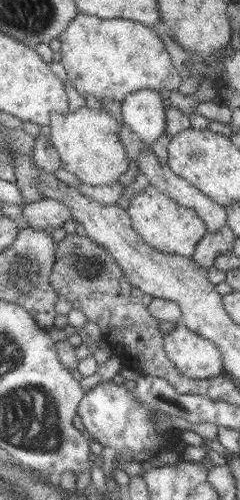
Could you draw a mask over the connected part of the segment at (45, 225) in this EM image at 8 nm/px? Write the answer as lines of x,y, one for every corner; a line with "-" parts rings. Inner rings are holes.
44,199
24,205
25,218
29,225
54,233
73,219
71,209
57,199

